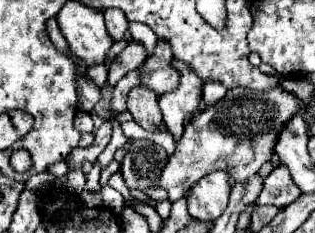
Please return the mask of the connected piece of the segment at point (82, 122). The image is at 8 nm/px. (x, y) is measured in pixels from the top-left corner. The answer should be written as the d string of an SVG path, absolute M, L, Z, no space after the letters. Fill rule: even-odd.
M78 110L78 112L76 112L74 126L76 126L76 130L78 130L78 132L92 132L92 130L94 130L94 124L92 124L90 114L86 114L86 112L82 112L82 110Z

